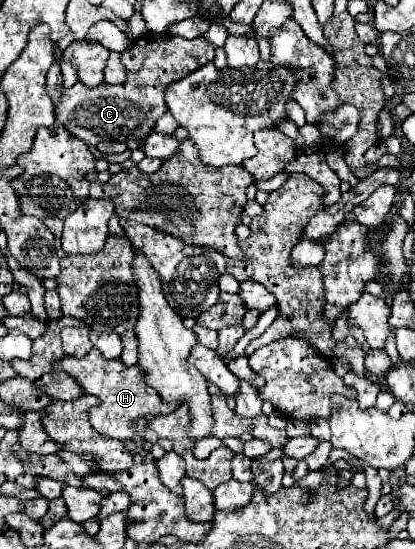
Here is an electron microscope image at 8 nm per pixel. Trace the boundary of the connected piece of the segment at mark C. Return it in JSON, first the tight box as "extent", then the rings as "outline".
{"extent":[55,33,215,145],"outline":[[[145,33],[135,39],[125,53],[121,53],[121,61],[129,71],[127,81],[123,85],[101,83],[93,89],[77,81],[73,87],[65,87],[55,111],[57,121],[89,145],[97,145],[103,139],[127,143],[147,137],[155,121],[167,111],[163,99],[165,87],[207,65],[213,57],[215,49],[203,37],[185,39],[169,33]]]}

